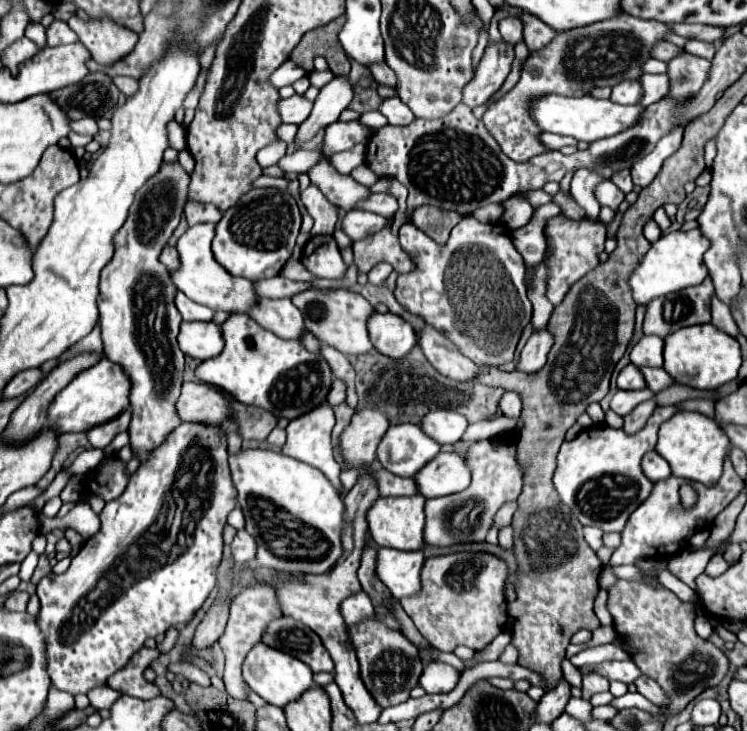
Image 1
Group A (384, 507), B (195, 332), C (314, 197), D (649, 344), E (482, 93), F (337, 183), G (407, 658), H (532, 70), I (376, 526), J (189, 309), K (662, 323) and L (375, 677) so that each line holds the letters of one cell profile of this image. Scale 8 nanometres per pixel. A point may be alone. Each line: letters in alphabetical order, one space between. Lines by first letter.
A I
B
C
D
E
F
G L
H
J
K

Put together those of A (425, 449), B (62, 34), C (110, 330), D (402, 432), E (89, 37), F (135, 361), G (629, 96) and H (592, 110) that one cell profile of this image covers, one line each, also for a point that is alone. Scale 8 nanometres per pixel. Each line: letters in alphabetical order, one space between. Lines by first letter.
A D
B
C F
E
G
H

